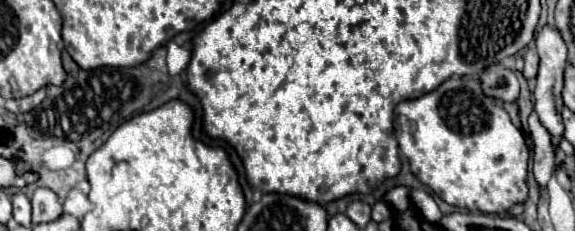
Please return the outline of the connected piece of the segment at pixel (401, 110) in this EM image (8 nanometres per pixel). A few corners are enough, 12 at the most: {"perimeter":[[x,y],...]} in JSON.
{"perimeter":[[478,79],[398,103],[412,173],[448,205],[528,199],[526,141]]}

